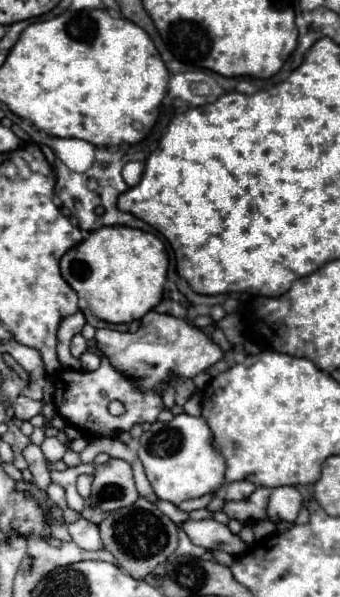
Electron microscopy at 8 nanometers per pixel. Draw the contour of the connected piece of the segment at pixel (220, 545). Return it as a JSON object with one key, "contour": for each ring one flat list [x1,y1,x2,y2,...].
{"contour":[[188,518,186,522,180,524,180,528,188,534,188,538,196,546,202,546,206,550,218,548,218,550,224,550,228,554,240,554,240,552,244,552,248,548,240,540,240,536,234,536,228,530,228,526,216,522,214,518,206,518,206,520,192,520,192,518]]}

